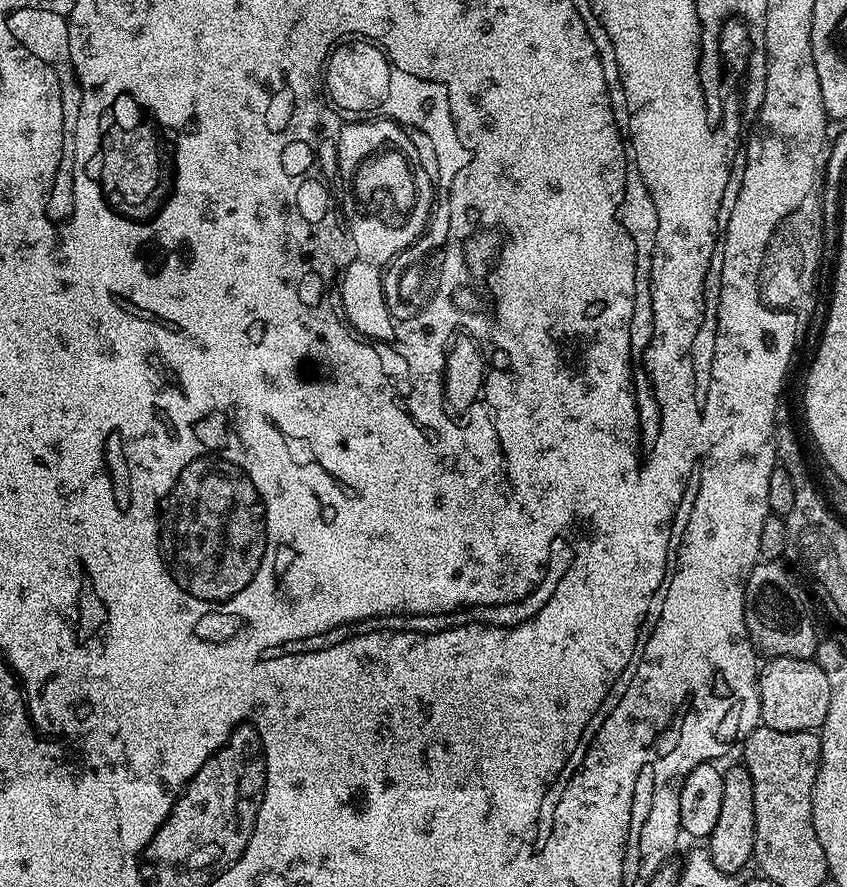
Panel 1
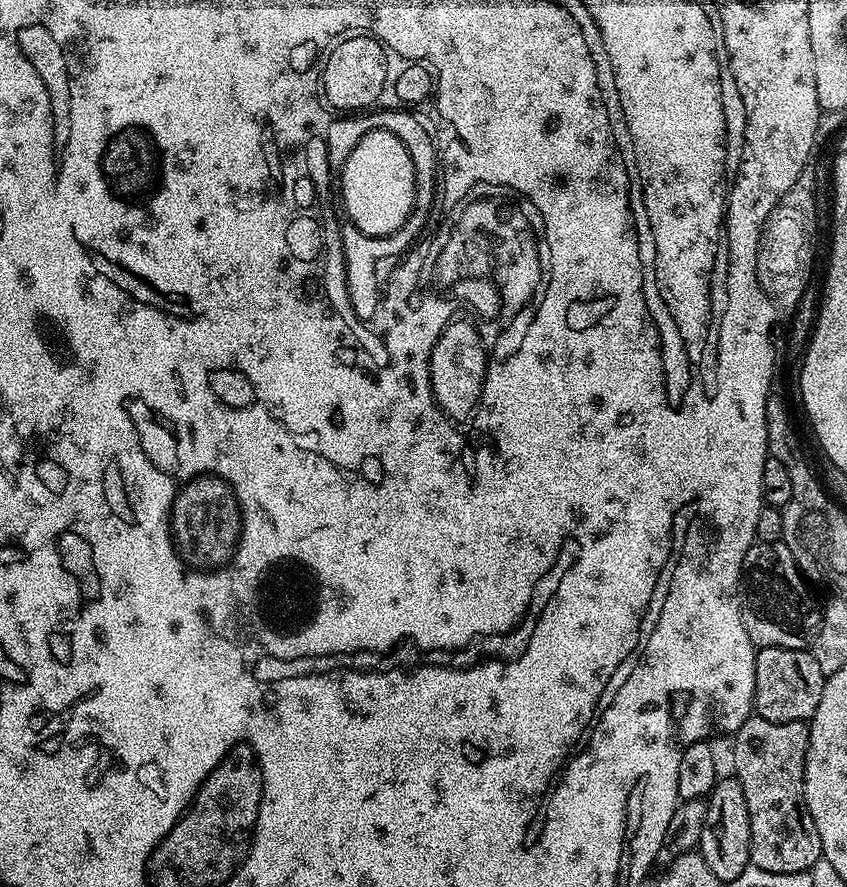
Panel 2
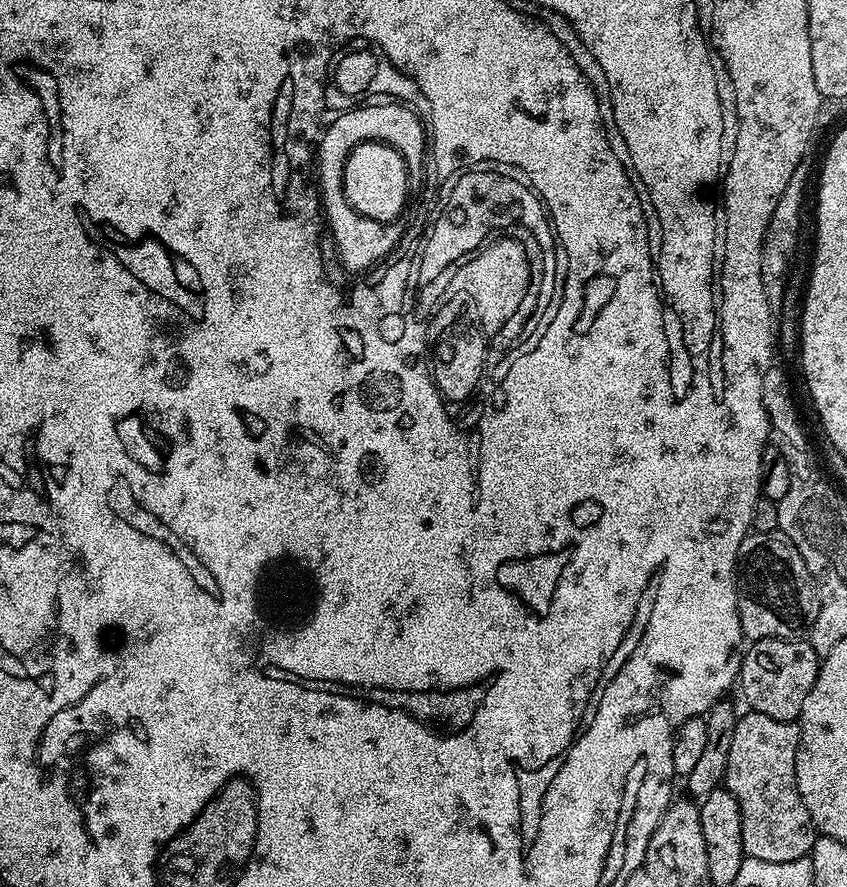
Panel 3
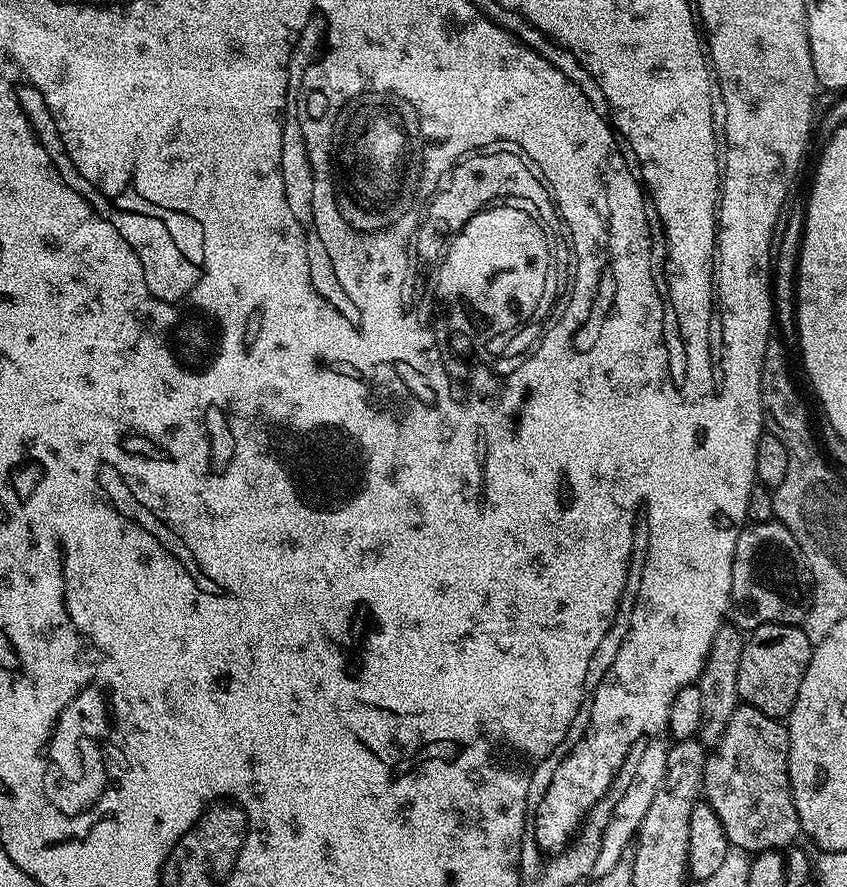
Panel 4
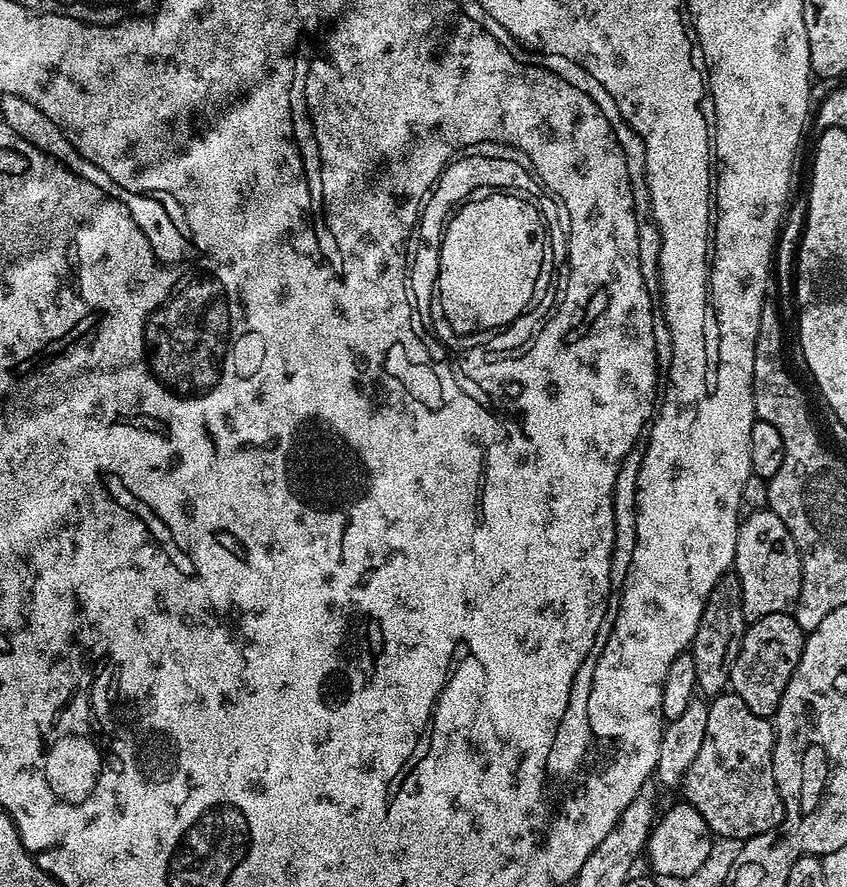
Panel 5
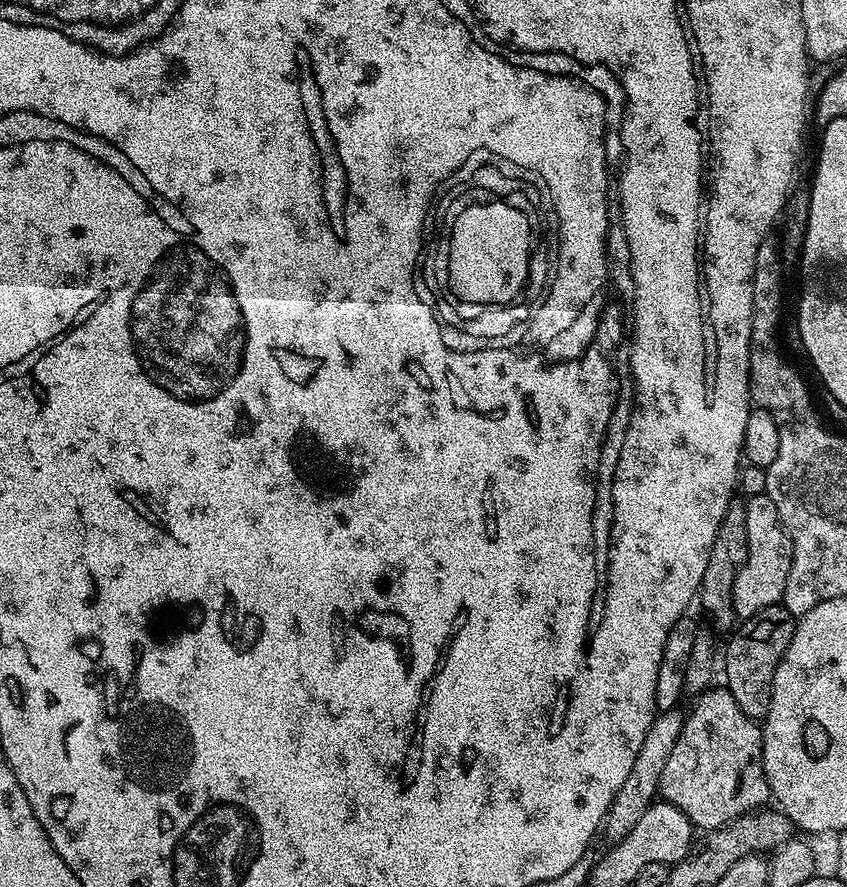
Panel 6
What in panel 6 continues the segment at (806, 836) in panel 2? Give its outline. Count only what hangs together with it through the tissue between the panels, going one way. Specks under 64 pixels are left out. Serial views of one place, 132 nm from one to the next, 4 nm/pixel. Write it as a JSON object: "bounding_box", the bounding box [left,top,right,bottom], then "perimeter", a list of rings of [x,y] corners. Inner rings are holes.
{"bounding_box":[659,687,769,830],"perimeter":[[[711,687],[695,697],[693,704],[696,705],[692,713],[689,711],[685,715],[682,734],[678,742],[674,742],[674,750],[670,750],[666,770],[662,770],[659,795],[667,803],[678,806],[697,829],[715,830],[769,803],[768,780],[764,777],[764,734],[757,721],[742,714],[738,702],[734,702],[734,694],[730,694],[727,687]]]}

